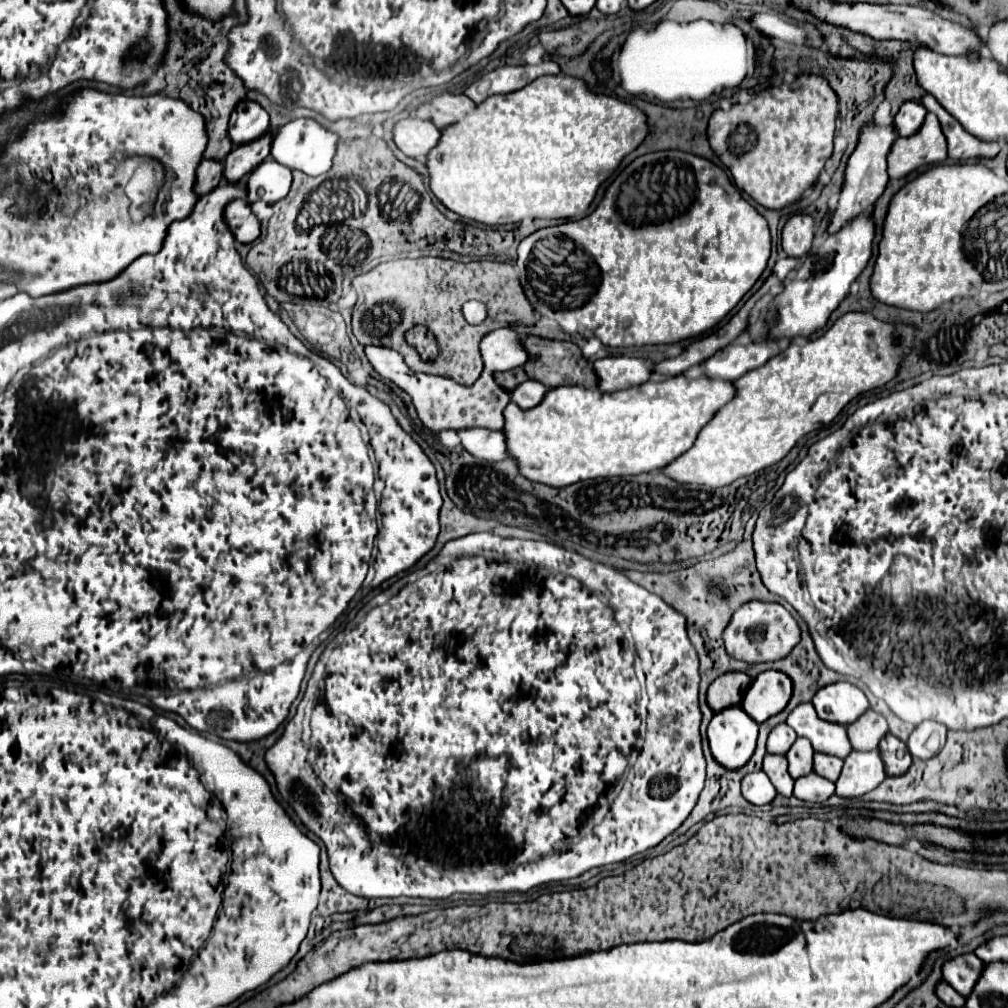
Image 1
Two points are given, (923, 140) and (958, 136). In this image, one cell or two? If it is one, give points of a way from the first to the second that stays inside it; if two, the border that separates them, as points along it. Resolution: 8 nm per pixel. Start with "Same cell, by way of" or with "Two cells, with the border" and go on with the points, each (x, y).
Two cells, with the border (928, 113), (936, 114), (937, 118), (939, 119), (943, 134), (945, 135), (948, 144), (949, 162)

